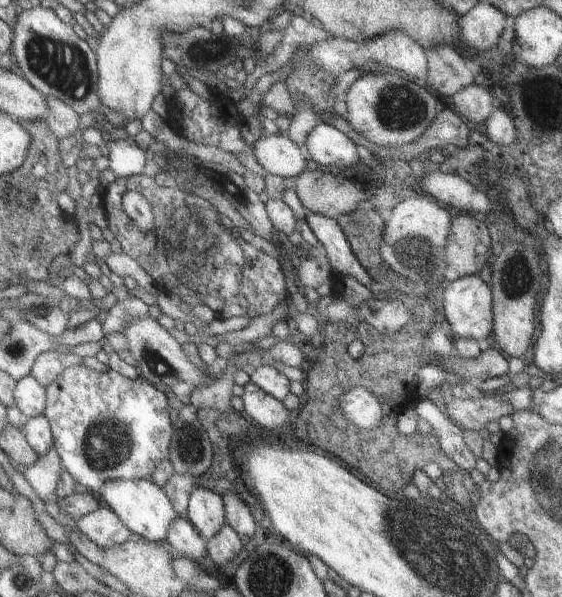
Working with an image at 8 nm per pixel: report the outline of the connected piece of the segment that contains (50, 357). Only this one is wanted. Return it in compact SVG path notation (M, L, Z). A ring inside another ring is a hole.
M46 350L36 357L36 361L30 370L29 375L34 377L40 385L46 387L50 385L66 367L76 367L76 365L84 365L82 359L78 355L70 351L62 353L62 351Z

